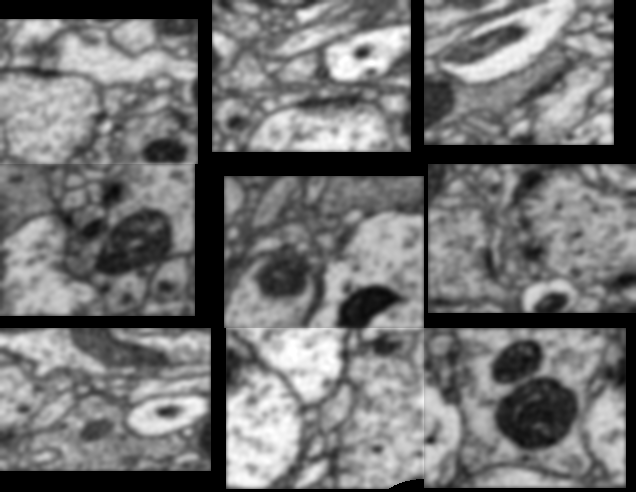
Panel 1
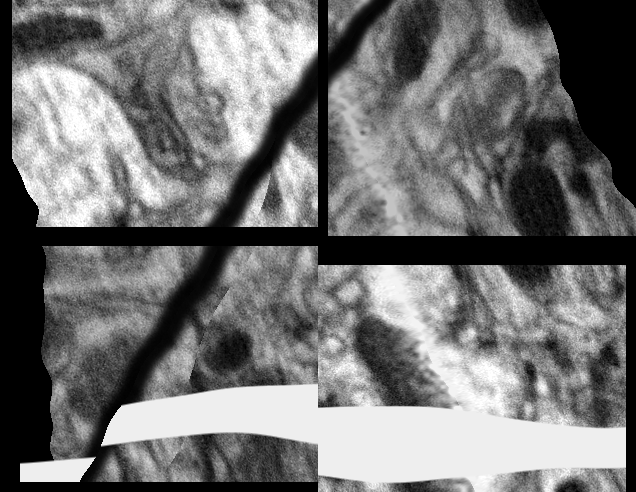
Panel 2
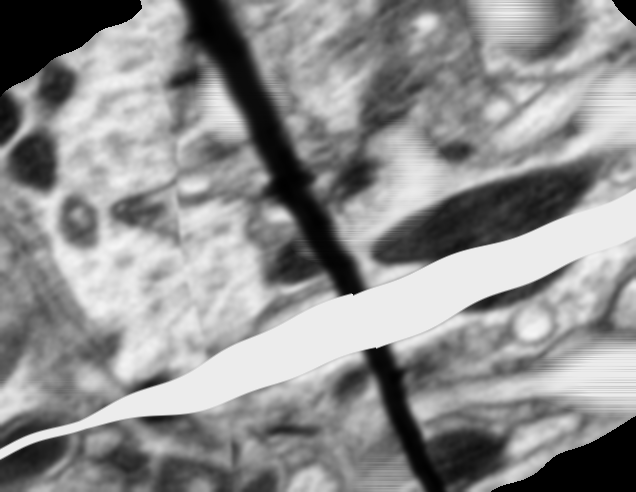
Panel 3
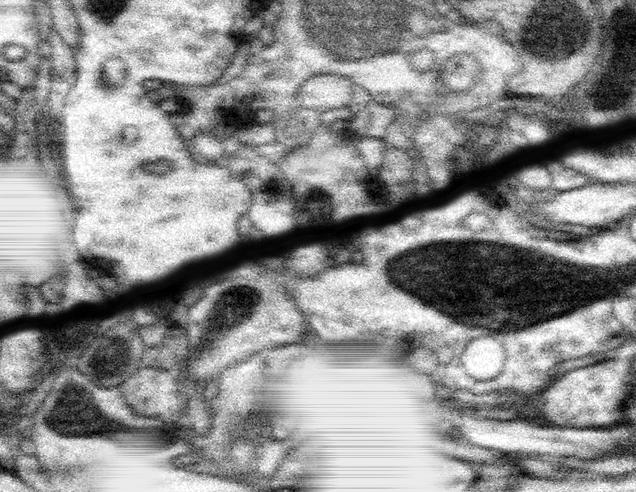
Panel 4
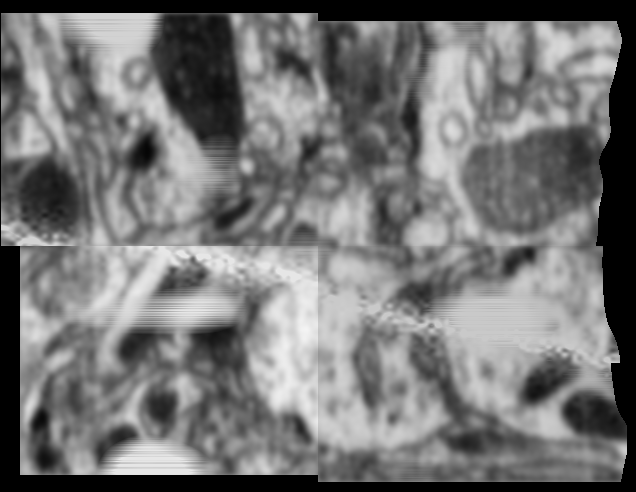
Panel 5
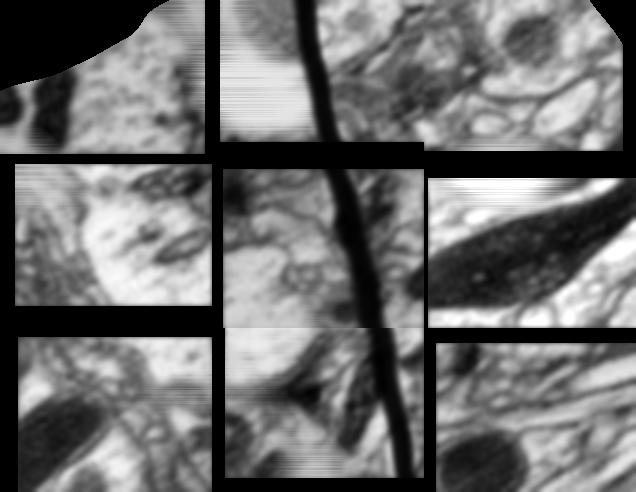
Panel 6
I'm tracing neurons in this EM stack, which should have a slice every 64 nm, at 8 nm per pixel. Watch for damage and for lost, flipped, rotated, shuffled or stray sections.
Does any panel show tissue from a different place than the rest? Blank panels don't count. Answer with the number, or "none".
1

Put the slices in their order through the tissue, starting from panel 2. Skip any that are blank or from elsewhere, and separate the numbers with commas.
2, 5, 6, 4, 3

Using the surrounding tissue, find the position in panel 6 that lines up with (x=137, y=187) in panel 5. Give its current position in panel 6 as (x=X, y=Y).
(x=445, y=384)

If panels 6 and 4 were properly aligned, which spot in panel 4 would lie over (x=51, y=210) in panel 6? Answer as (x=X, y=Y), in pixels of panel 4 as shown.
(x=55, y=64)

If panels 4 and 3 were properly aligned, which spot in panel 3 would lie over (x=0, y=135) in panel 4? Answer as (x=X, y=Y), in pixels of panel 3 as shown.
(x=10, y=328)

